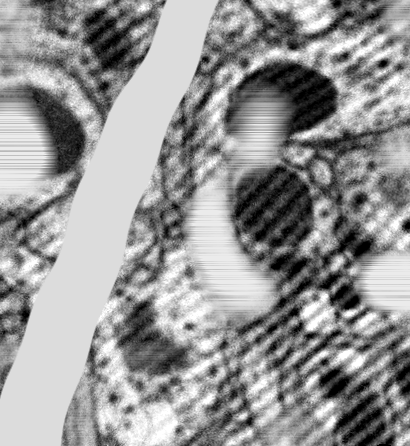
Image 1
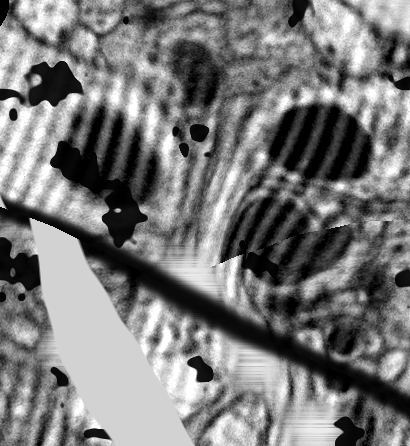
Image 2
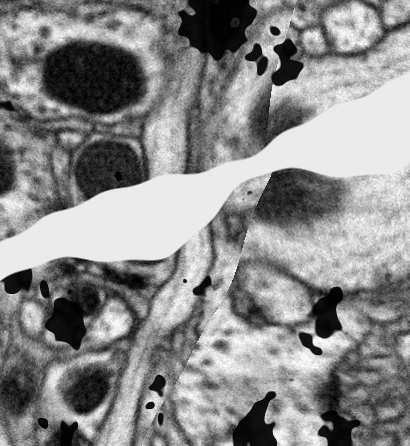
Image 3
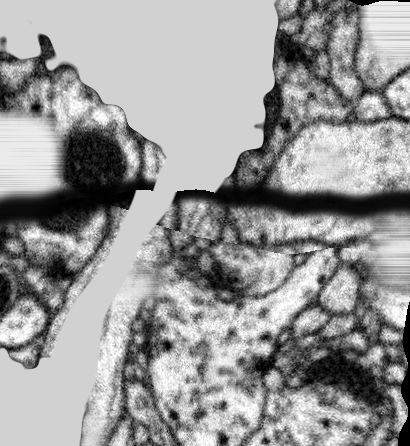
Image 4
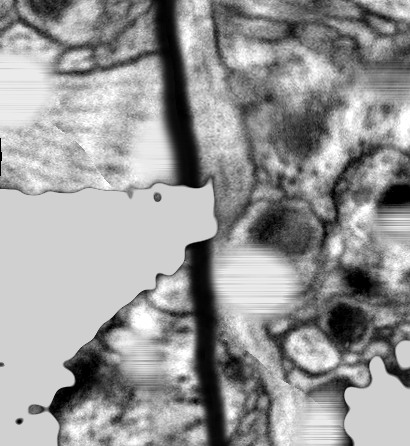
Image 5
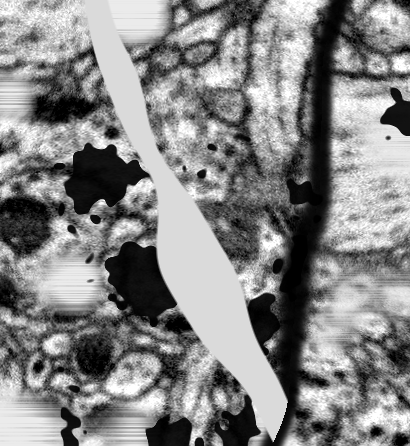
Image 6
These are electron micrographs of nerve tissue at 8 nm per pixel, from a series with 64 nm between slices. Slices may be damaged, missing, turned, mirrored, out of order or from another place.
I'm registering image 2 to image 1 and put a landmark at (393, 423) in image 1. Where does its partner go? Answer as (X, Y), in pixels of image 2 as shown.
(383, 430)

